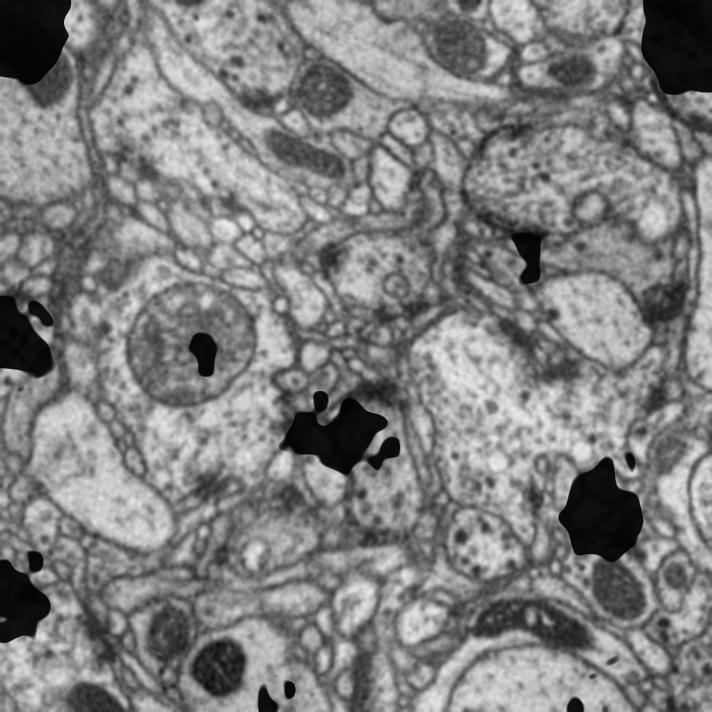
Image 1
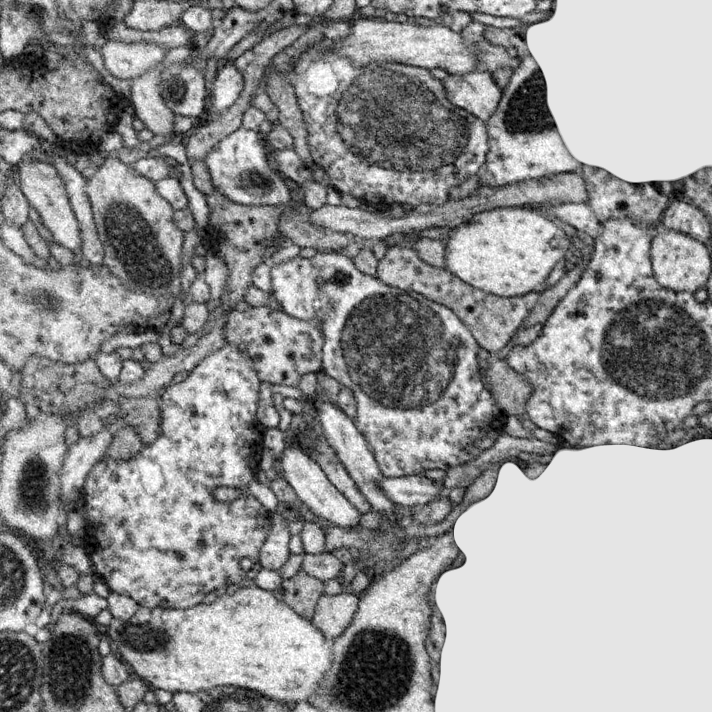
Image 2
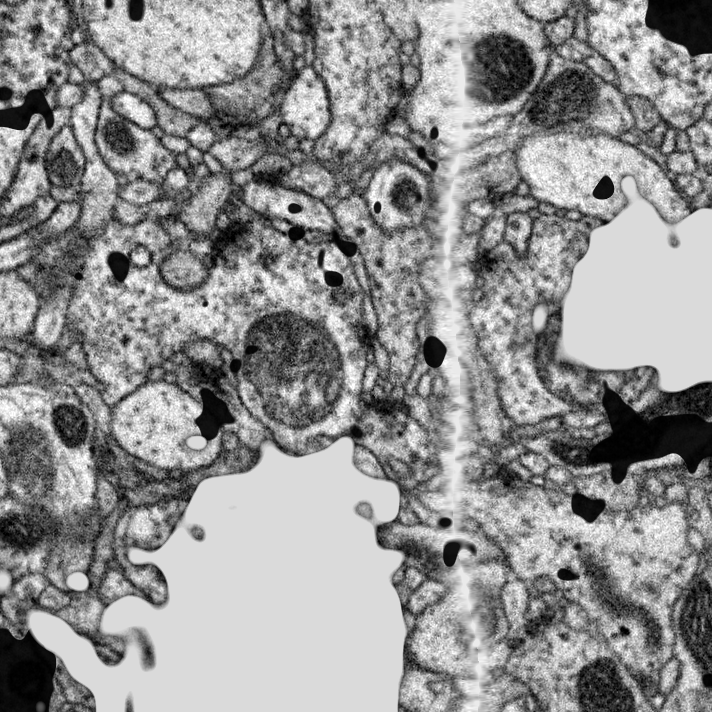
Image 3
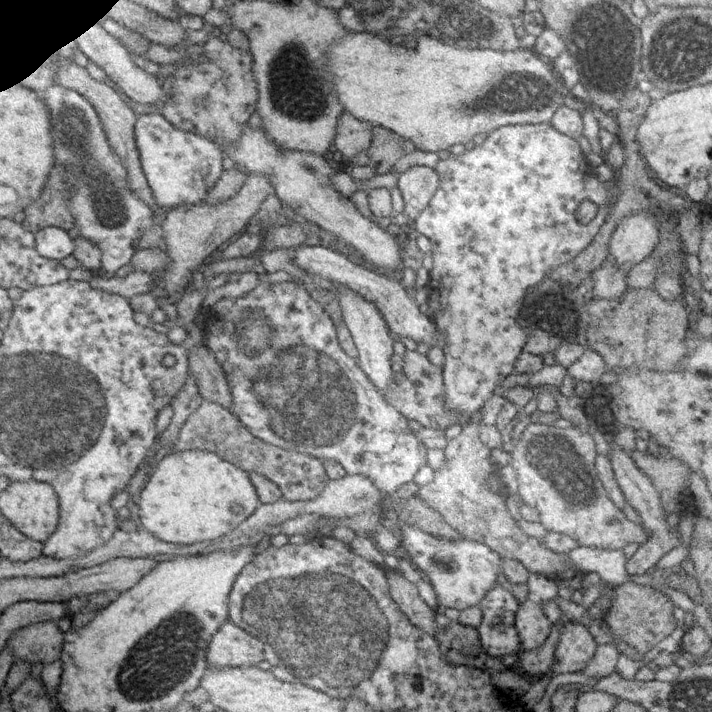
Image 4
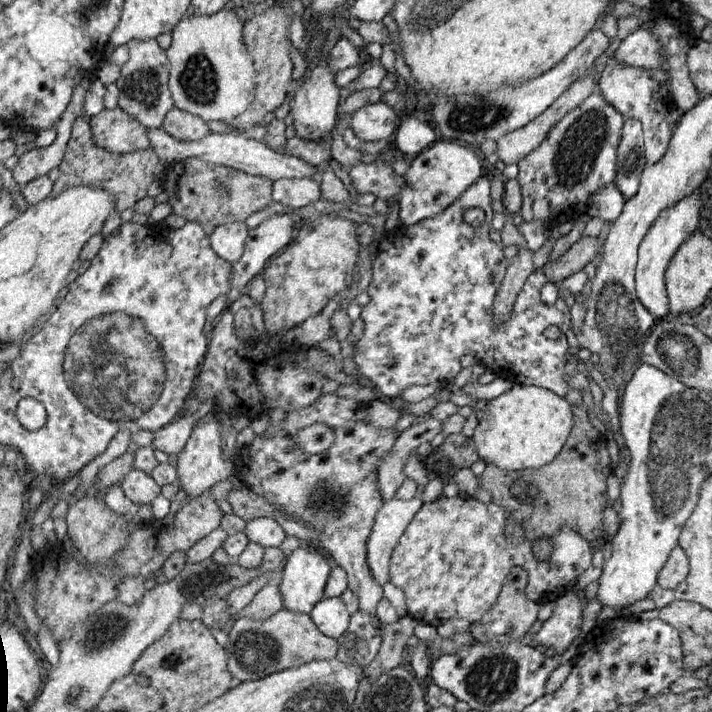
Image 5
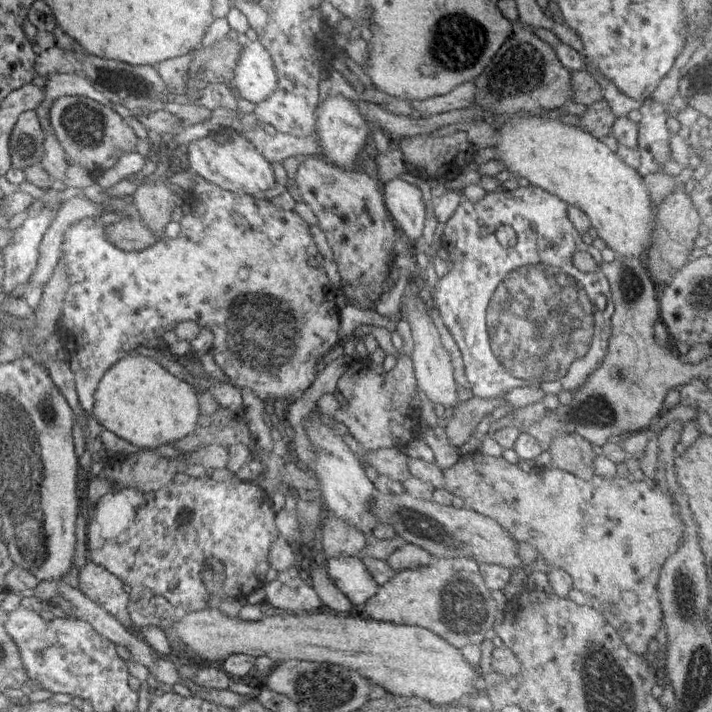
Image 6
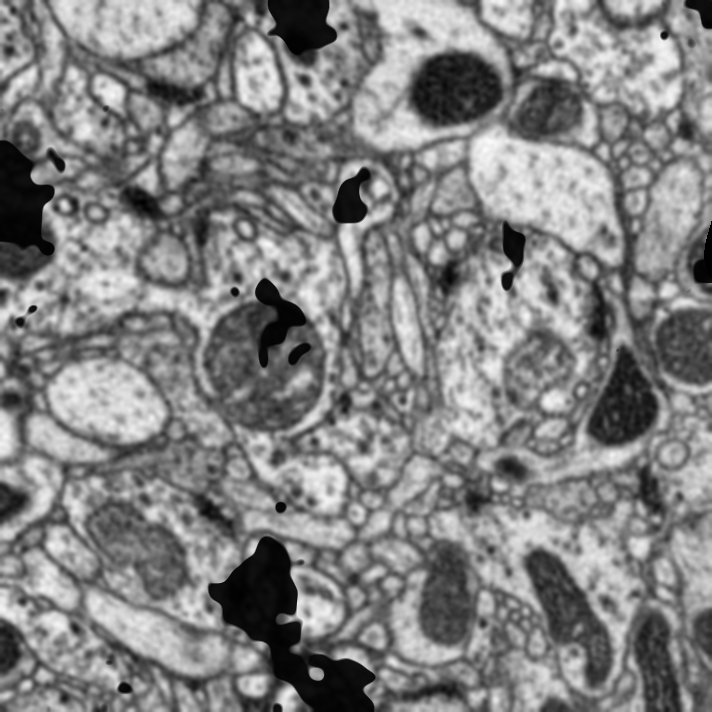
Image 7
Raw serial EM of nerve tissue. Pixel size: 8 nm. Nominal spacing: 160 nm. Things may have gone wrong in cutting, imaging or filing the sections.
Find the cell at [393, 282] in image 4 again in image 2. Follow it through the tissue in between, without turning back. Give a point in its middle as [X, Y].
[417, 490]

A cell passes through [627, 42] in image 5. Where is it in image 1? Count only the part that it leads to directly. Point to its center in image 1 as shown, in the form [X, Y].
[656, 658]

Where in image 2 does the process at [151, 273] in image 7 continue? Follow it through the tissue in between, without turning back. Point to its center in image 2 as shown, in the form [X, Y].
[511, 392]

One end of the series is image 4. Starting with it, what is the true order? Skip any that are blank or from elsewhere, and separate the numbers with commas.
4, 2, 7, 3, 6, 1, 5

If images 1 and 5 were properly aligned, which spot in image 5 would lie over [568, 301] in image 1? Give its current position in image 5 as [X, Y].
[506, 430]

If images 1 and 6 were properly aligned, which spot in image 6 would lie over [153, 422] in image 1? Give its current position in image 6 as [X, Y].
[562, 249]

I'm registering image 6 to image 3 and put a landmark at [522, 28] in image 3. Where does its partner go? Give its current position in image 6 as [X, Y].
[472, 4]

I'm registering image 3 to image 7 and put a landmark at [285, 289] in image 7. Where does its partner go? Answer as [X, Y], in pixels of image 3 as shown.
[300, 296]

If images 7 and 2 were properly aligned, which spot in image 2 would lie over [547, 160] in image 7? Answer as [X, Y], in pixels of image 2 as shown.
[226, 668]

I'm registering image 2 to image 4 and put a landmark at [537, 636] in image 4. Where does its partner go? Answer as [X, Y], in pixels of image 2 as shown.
[180, 96]

